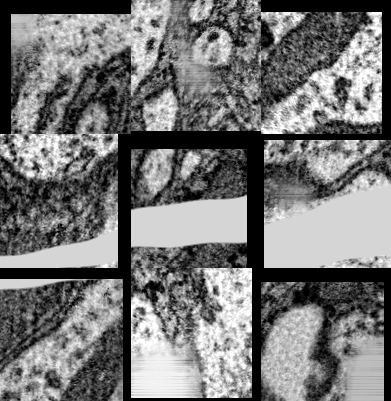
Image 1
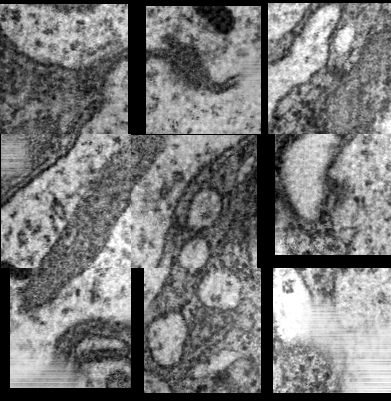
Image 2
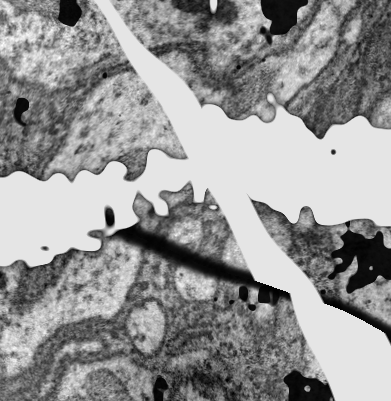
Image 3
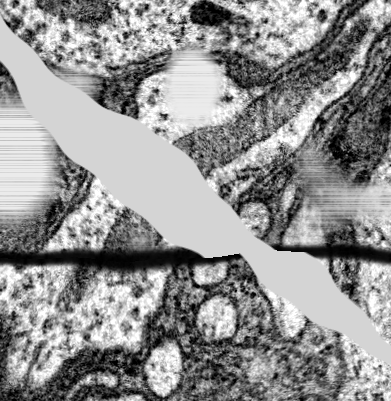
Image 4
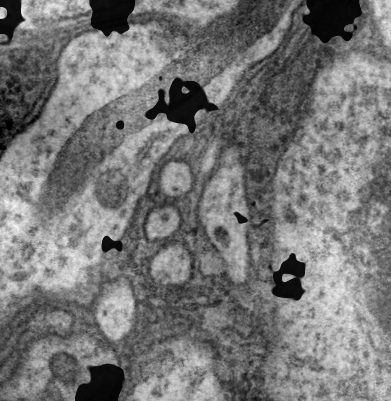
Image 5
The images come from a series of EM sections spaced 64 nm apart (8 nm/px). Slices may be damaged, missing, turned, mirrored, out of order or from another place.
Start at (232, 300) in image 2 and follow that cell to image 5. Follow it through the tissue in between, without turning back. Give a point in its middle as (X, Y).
(171, 266)

